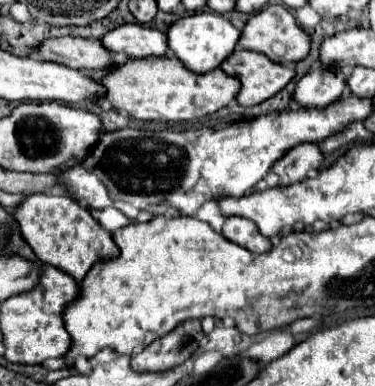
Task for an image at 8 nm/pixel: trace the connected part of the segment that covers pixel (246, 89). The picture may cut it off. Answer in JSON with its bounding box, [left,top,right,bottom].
[222,50,294,106]

